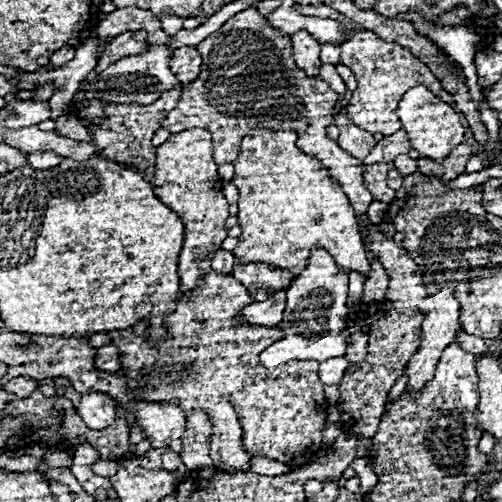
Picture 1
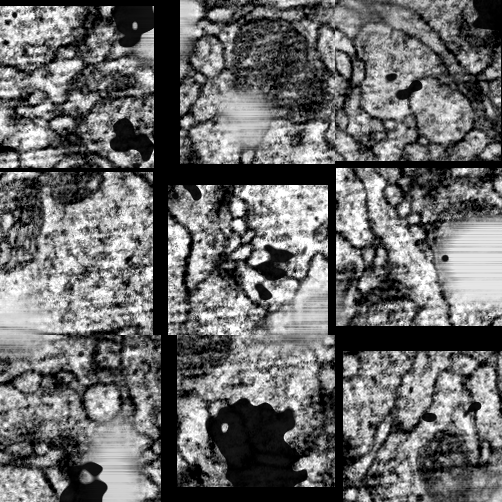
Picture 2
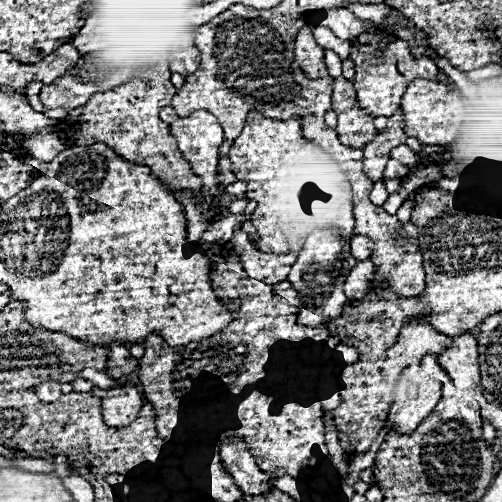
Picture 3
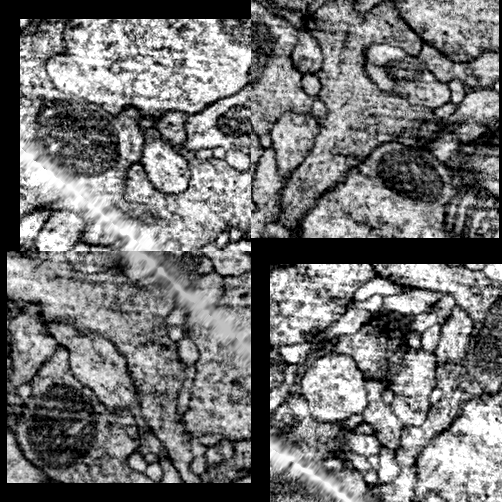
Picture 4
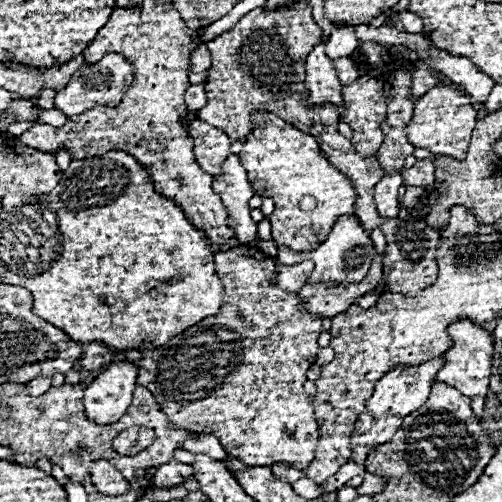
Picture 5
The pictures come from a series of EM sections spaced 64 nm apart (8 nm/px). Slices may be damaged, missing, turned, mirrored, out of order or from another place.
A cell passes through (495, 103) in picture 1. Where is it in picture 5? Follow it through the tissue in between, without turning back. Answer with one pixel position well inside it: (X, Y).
(477, 184)

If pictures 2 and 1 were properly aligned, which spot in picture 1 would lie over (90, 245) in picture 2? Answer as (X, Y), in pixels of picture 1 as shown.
(94, 247)

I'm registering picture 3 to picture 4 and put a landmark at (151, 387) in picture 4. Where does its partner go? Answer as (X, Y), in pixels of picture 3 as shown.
(362, 418)

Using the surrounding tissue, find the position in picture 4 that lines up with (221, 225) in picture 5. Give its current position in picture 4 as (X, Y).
(282, 217)

